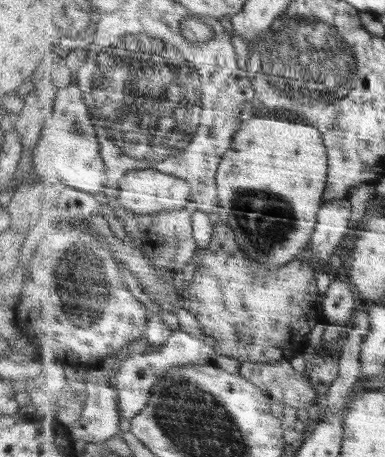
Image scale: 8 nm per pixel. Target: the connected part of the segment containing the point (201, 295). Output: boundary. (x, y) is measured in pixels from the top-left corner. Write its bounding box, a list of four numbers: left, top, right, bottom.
[182,221,324,363]

